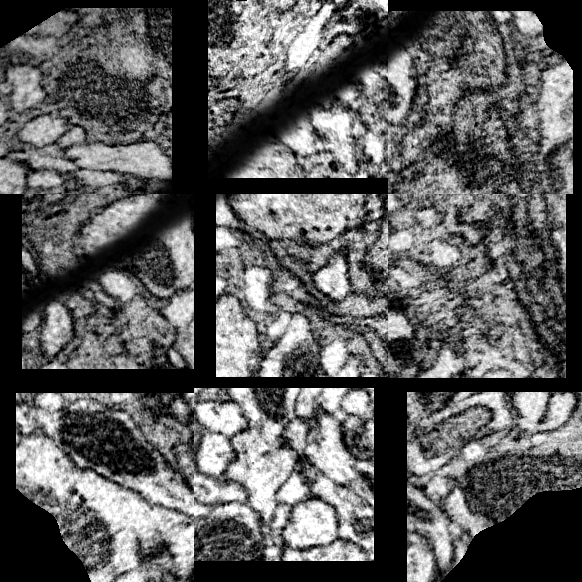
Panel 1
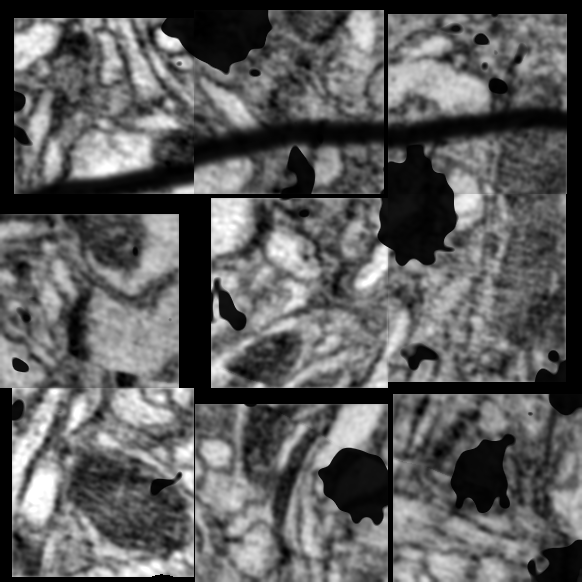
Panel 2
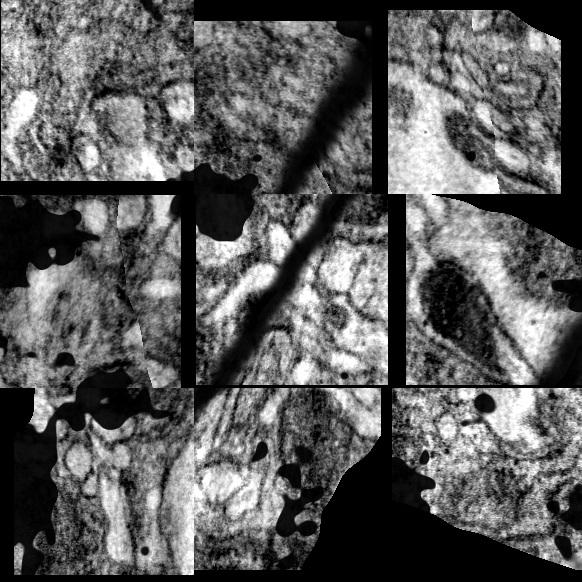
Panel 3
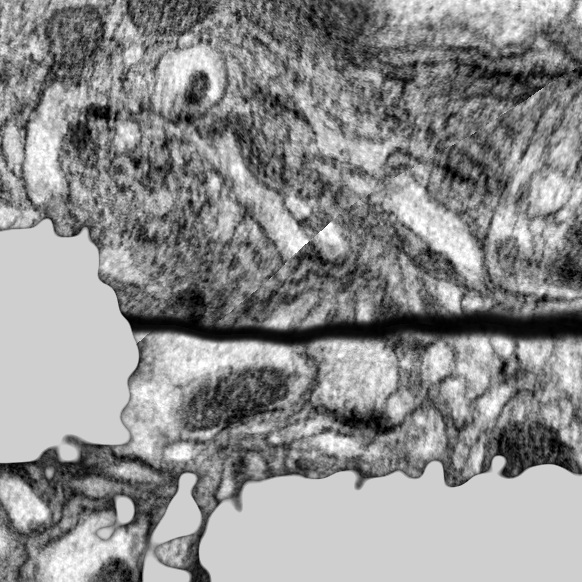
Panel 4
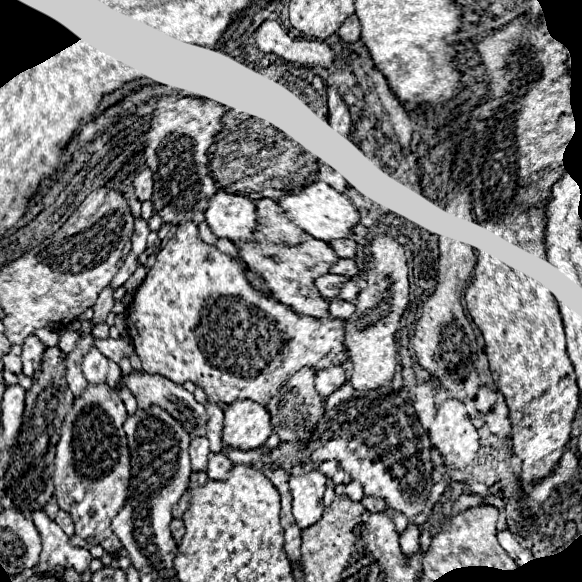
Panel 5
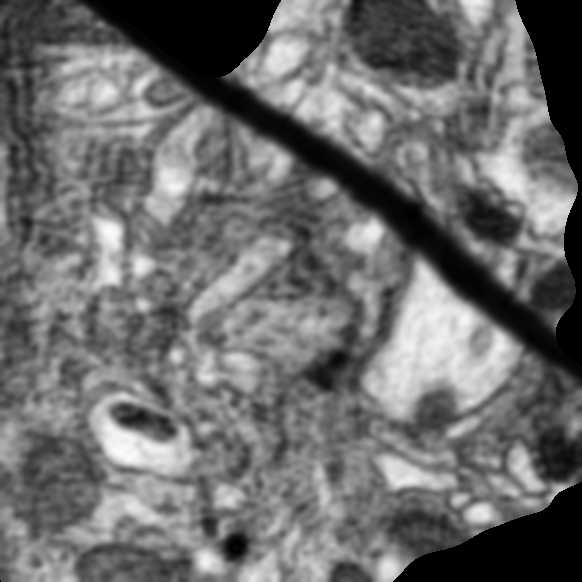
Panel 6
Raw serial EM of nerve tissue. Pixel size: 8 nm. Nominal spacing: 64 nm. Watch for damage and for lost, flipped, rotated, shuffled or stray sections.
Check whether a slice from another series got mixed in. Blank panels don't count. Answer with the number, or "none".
5

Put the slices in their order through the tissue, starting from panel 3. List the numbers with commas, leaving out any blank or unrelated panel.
3, 1, 6, 4, 2

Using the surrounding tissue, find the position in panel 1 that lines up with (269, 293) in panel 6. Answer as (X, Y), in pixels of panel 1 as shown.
(322, 234)

